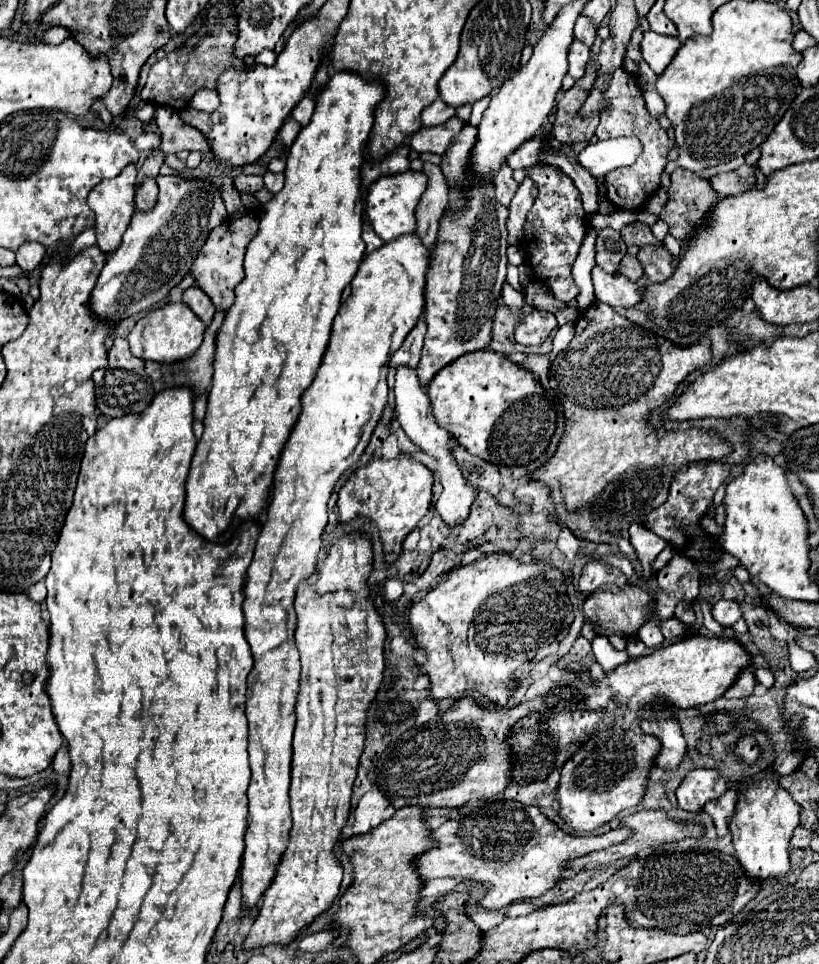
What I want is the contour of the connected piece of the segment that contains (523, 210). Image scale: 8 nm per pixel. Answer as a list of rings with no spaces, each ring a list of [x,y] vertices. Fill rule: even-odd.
[[[526,176],[524,182],[520,184],[512,204],[510,204],[510,216],[508,216],[508,222],[506,222],[508,244],[510,246],[518,246],[522,242],[526,214],[532,208],[536,196],[538,196],[538,186],[536,186],[536,182],[530,176]]]

